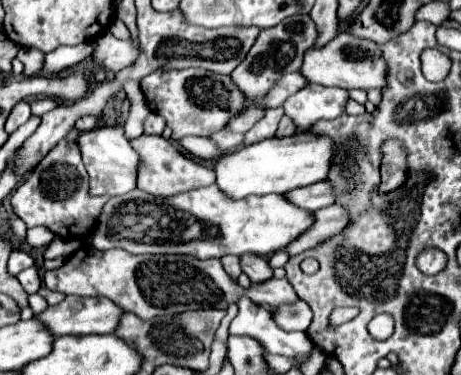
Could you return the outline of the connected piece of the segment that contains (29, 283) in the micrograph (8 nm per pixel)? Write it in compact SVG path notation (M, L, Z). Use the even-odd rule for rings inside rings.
M30 267L30 269L22 271L22 273L18 273L18 281L22 283L26 293L36 293L38 287L40 287L40 279L38 279L36 267Z

